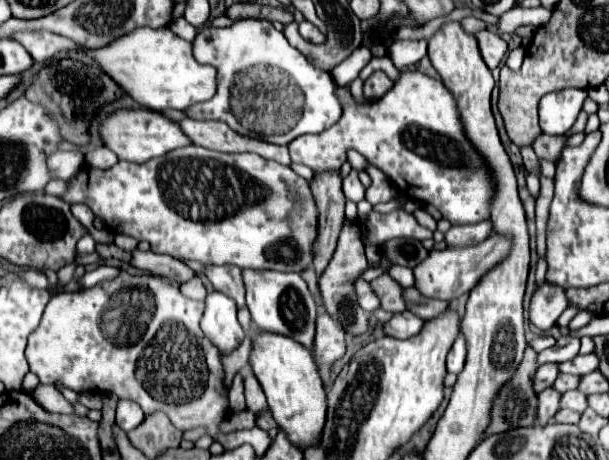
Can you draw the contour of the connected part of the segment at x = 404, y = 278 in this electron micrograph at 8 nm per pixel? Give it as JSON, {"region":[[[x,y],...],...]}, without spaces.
{"region":[[[390,264],[386,274],[390,278],[394,278],[398,284],[402,286],[414,286],[414,274],[412,274],[412,268],[406,268],[406,266],[398,266],[398,264]]]}

